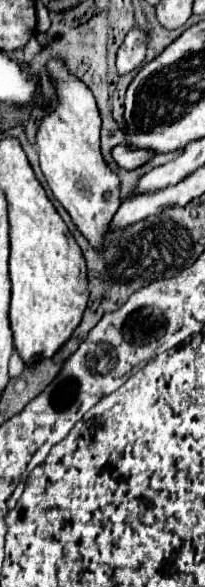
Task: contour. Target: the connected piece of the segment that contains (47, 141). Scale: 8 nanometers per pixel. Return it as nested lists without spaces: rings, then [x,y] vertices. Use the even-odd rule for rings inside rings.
[[[52,60],[48,64],[48,72],[56,82],[60,104],[54,112],[50,112],[42,120],[38,136],[36,136],[36,148],[40,154],[40,168],[46,176],[46,182],[50,186],[54,198],[66,208],[66,212],[70,214],[76,228],[84,234],[84,238],[96,250],[104,250],[104,238],[110,232],[110,222],[112,222],[116,210],[120,208],[122,200],[120,200],[120,178],[108,168],[108,164],[104,162],[102,152],[100,152],[100,114],[96,108],[96,100],[94,100],[88,86],[84,86],[76,76],[68,74],[62,60]]]

